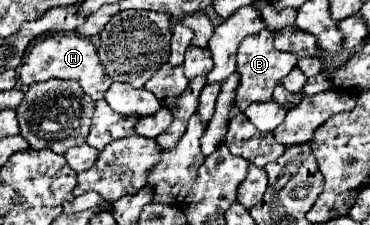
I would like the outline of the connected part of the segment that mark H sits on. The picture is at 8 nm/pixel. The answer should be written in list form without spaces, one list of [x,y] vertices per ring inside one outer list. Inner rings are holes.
[[[75,32],[71,34],[61,34],[57,38],[45,38],[41,42],[37,42],[25,64],[19,68],[19,78],[25,86],[31,86],[31,84],[37,84],[37,82],[45,82],[45,80],[51,80],[51,78],[63,78],[63,80],[77,80],[81,84],[81,88],[93,98],[93,100],[101,100],[105,96],[105,92],[109,90],[111,86],[111,78],[105,74],[105,70],[101,70],[101,64],[99,64],[99,56],[97,56],[97,50],[95,46],[87,40],[87,38],[81,38],[77,36]]]

